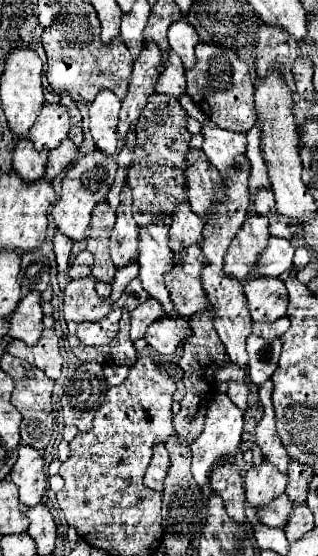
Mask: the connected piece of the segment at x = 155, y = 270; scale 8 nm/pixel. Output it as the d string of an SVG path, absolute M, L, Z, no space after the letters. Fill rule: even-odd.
M164 220L150 222L150 226L138 228L140 236L140 280L144 290L156 298L162 306L168 318L181 317L189 321L190 317L182 316L172 308L172 300L168 296L168 290L164 286L164 274L170 270L170 258L172 252L168 248L168 224Z

